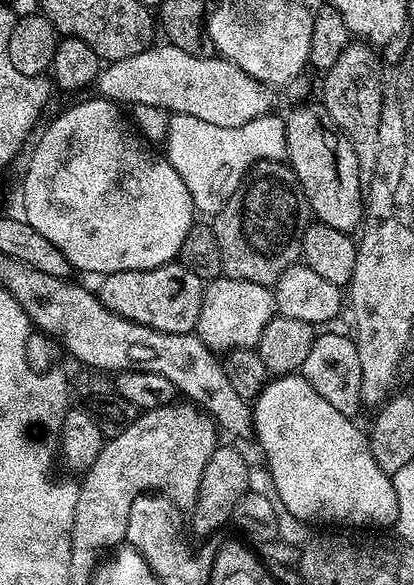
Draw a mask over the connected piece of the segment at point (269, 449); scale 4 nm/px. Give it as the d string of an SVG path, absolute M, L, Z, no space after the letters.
M289 374L269 379L268 383L264 385L264 389L257 394L251 410L254 440L255 443L260 443L260 448L264 451L265 458L268 459L266 467L268 473L272 475L272 481L280 499L279 507L283 511L290 513L301 522L308 523L309 520L312 524L328 524L324 526L351 526L356 530L388 530L384 528L391 529L395 525L398 518L398 494L394 494L391 475L384 473L382 467L374 462L365 429L360 429L355 424L357 421L353 417L338 414L338 410L334 410L334 406L330 406L330 402L326 402L326 398L322 398L322 394L318 394L318 390L314 390L314 386L310 386L310 382L306 382L303 375Z

